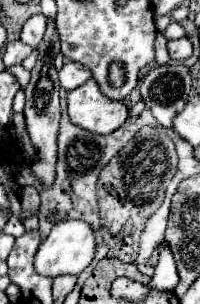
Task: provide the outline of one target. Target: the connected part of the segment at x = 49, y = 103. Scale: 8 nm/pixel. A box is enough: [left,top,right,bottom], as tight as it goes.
[24,20,60,186]

